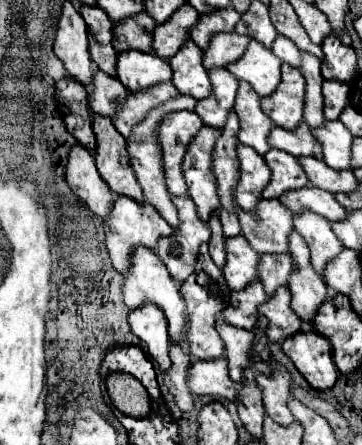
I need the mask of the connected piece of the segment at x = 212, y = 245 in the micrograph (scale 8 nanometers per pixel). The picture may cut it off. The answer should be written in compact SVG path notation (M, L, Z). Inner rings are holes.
M213 214L211 220L209 220L209 226L211 226L211 242L209 242L209 254L213 258L213 262L223 268L225 266L225 236L223 236L223 228L221 228L221 222L219 222L219 216Z

